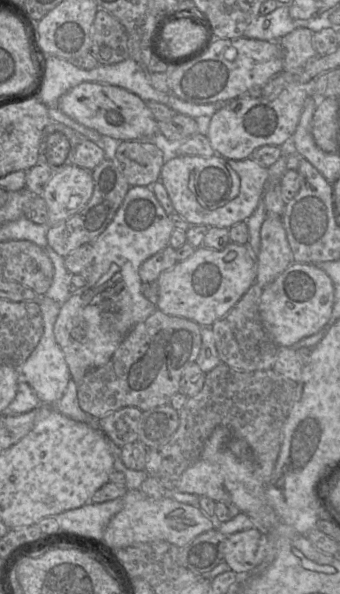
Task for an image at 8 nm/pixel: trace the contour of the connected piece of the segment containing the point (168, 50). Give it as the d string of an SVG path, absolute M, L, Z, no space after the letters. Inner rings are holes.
M180 19L161 28L155 49L160 57L174 59L194 51L204 38L202 26Z

